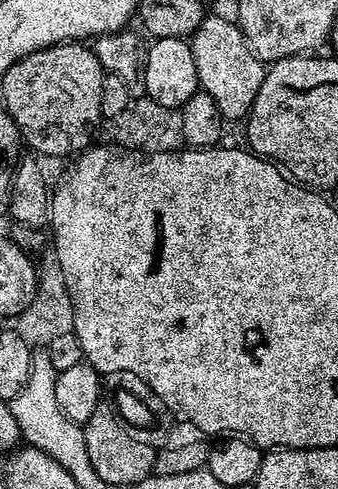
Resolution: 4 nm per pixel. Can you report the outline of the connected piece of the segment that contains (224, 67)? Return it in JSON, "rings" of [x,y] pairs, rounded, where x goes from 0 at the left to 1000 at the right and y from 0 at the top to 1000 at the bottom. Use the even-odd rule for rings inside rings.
{"rings":[[[615,33],[577,70],[565,72],[562,84],[574,106],[574,131],[586,139],[592,182],[633,202],[633,213],[645,213],[645,229],[657,229],[666,245],[731,243],[763,196],[763,180],[775,180],[787,135],[734,96],[707,51],[689,39],[683,45],[675,37]]]}

